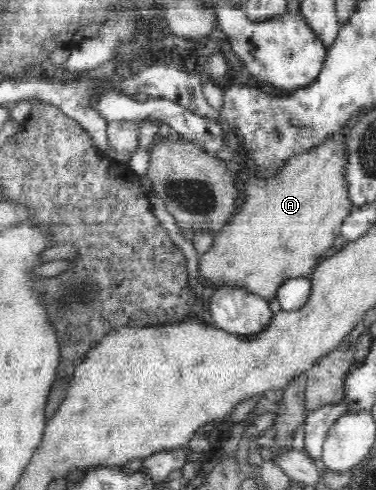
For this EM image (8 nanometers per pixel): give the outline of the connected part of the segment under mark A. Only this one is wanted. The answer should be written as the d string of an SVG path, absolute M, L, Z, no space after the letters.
M332 134L331 137L325 141L321 146L316 146L310 151L296 155L293 158L289 158L285 163L282 163L278 172L271 178L247 178L242 185L242 195L245 195L242 205L238 209L238 212L233 215L229 222L215 234L216 241L213 241L212 249L208 250L206 255L200 257L200 277L206 279L210 285L216 285L216 287L242 287L250 293L254 293L264 300L270 302L278 293L278 289L288 279L294 278L306 278L310 274L314 273L315 267L324 260L326 257L324 253L334 245L336 237L341 234L342 223L344 219L350 215L350 211L355 209L348 193L346 193L346 151L342 150L342 134Z

